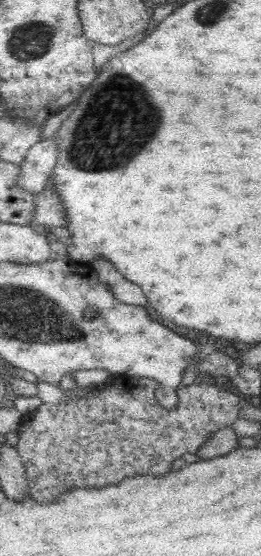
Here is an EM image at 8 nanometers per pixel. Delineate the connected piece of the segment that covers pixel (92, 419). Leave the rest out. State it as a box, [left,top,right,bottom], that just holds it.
[16,375,245,504]

